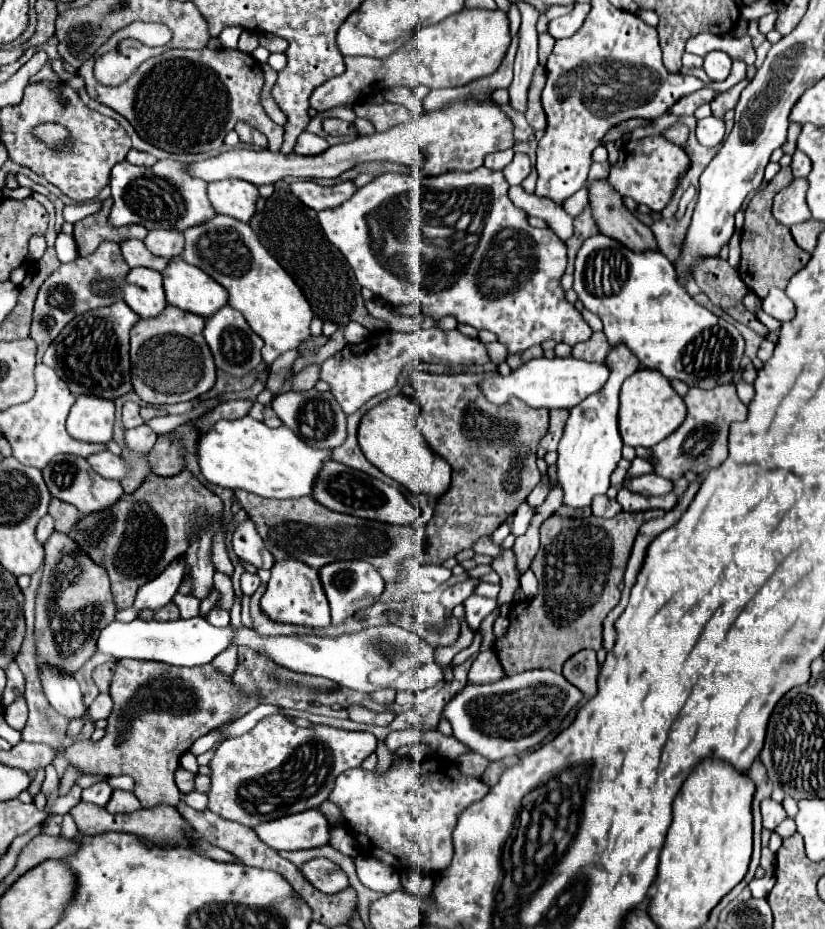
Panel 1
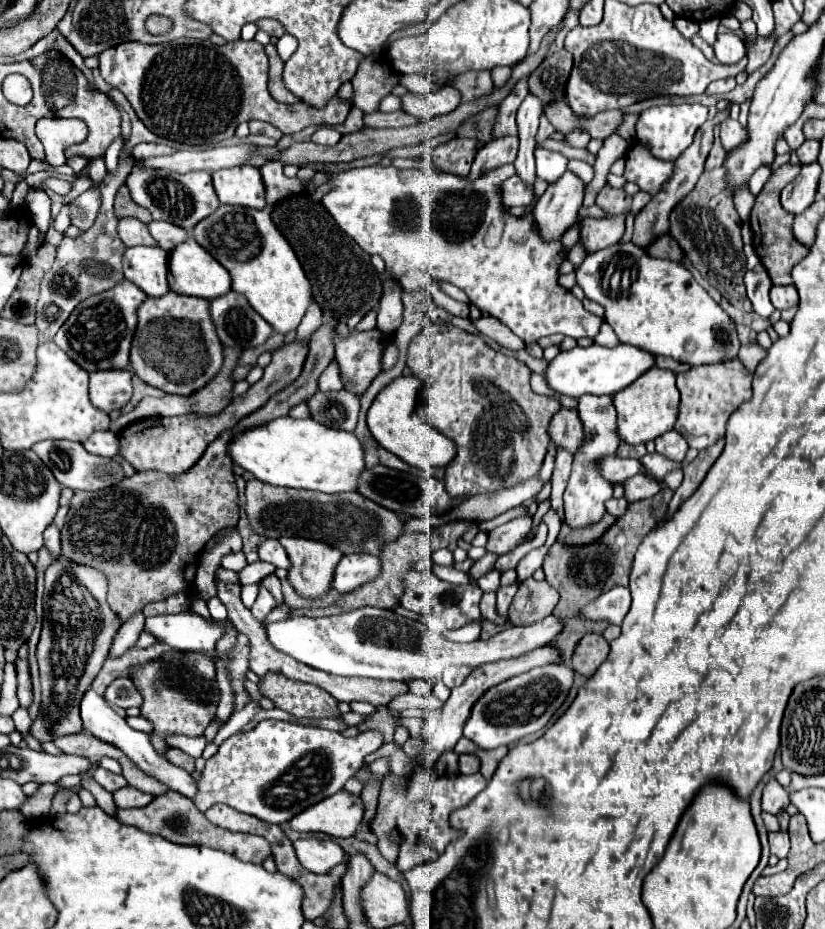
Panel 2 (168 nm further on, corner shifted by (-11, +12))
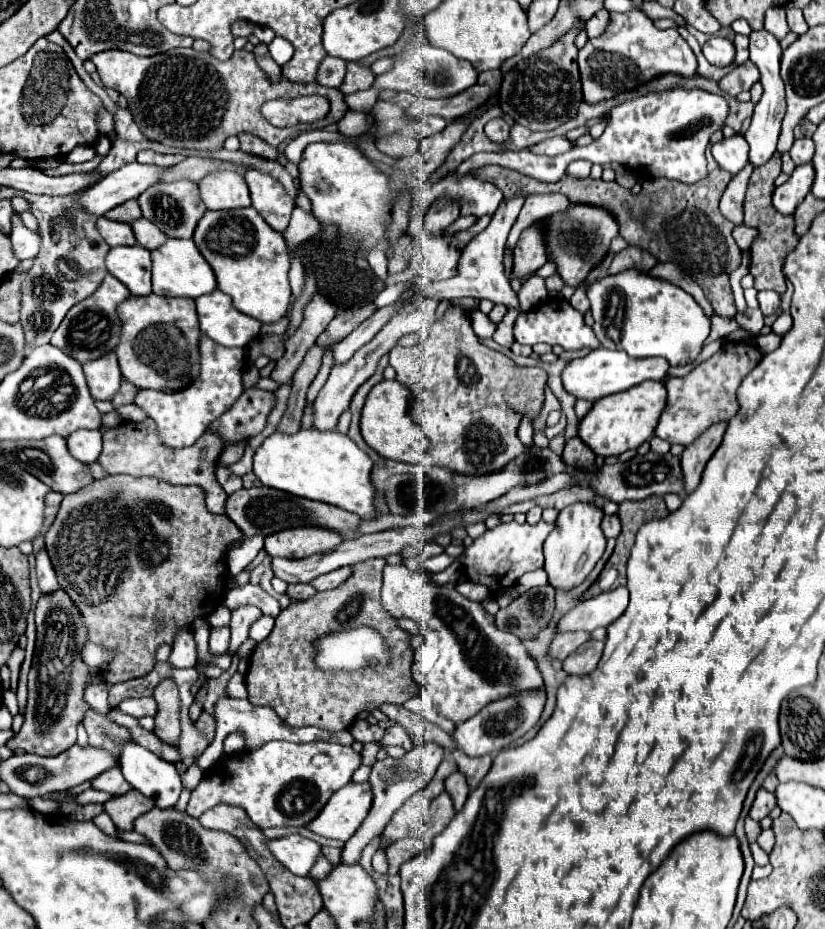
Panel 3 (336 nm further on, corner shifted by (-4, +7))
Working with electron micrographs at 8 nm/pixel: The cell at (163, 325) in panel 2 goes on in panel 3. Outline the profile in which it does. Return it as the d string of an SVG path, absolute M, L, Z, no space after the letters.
M158 294L130 296L118 306L118 318L122 322L122 334L116 346L116 356L122 376L128 382L132 382L136 388L170 392L182 390L198 378L200 326L194 300Z

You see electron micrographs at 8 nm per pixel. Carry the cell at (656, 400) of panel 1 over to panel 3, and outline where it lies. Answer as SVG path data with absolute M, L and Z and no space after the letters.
M642 382L622 394L612 394L610 398L602 398L594 402L592 410L578 424L580 440L594 450L594 454L608 458L618 456L630 448L638 448L642 442L652 438L658 418L666 404L666 388L664 382Z

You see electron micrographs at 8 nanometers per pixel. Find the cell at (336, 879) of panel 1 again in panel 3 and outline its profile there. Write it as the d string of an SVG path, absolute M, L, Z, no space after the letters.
M288 834L276 840L268 840L272 856L296 876L308 876L312 864L320 856L320 844L300 834Z

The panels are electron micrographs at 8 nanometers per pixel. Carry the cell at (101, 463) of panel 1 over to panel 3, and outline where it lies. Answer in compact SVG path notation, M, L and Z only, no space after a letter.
M76 430L70 438L66 438L66 444L76 460L92 464L102 452L102 434L100 430Z

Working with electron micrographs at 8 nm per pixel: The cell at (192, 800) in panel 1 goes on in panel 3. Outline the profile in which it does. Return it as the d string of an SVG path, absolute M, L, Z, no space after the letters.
M124 742L120 750L120 766L132 788L146 798L152 798L158 808L172 808L178 802L182 782L174 764L158 758L136 742Z

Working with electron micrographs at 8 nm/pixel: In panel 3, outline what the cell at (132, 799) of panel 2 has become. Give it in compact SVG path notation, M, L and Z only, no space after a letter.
M130 790L128 794L116 796L106 802L104 808L118 830L132 830L134 820L144 812L150 812L150 808L154 808L154 802L150 802L150 798L142 796L138 790Z

